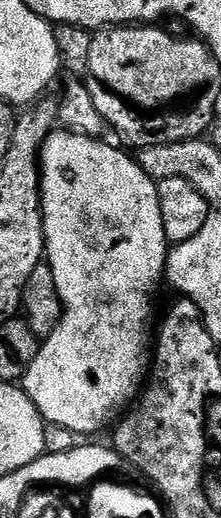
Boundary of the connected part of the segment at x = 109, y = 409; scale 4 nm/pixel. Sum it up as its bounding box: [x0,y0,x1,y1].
[23,130,171,437]

